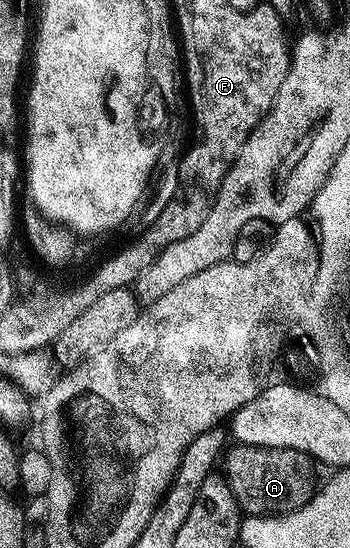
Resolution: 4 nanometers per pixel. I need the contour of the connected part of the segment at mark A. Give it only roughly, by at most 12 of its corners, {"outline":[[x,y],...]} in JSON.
{"outline":[[233,444],[222,480],[256,519],[301,509],[310,459],[293,449]]}

